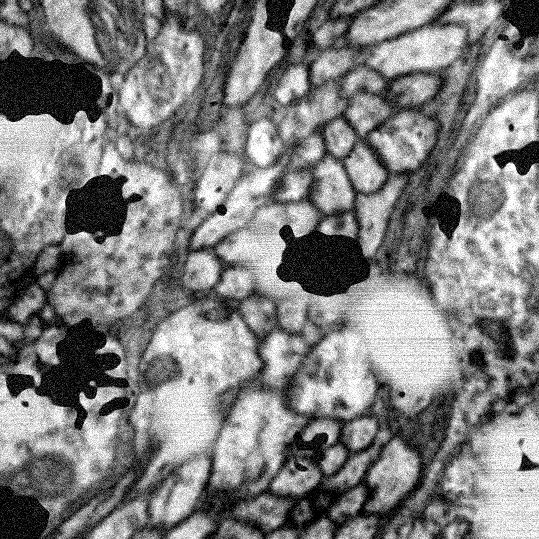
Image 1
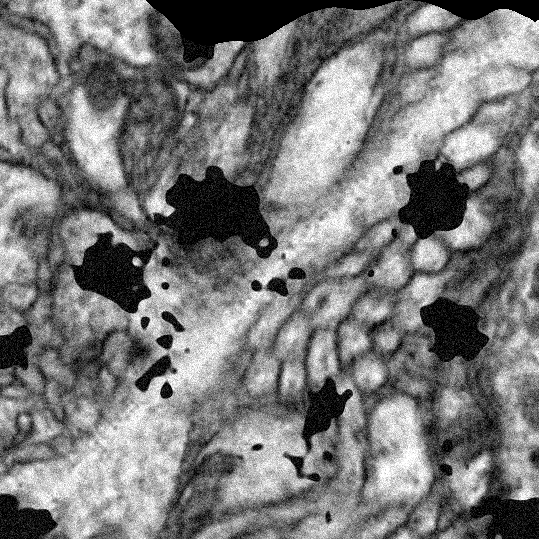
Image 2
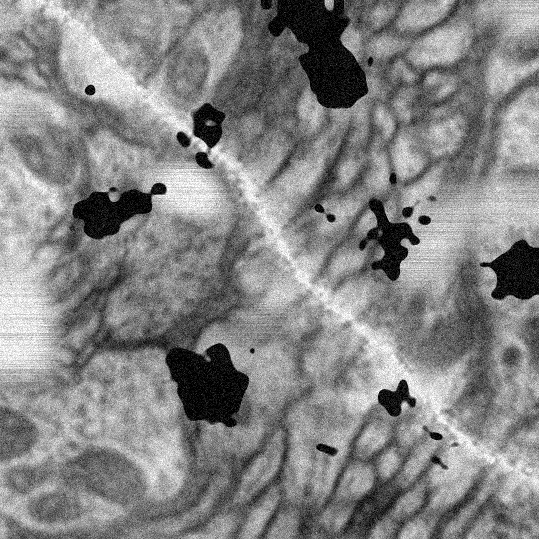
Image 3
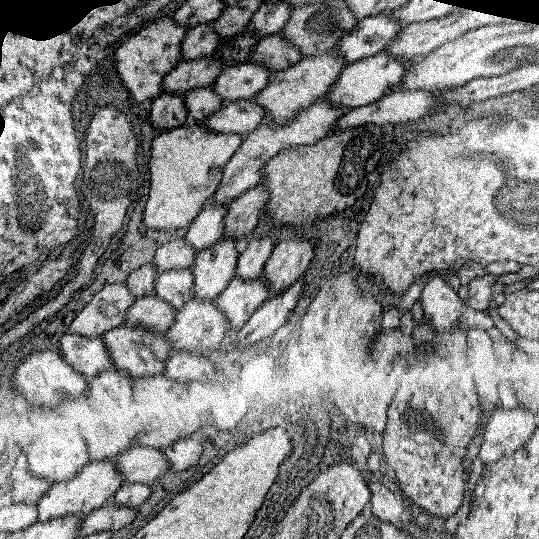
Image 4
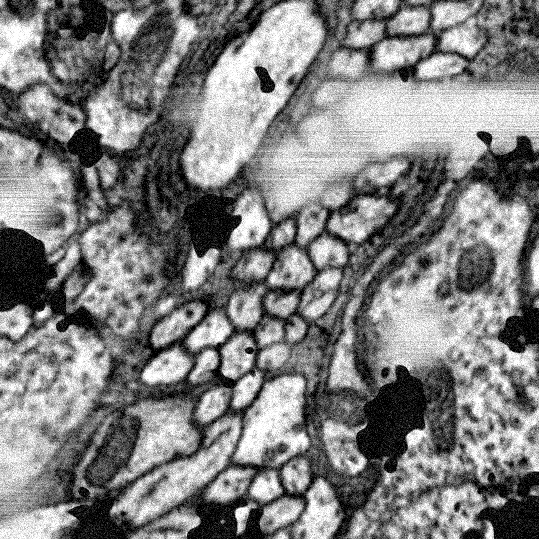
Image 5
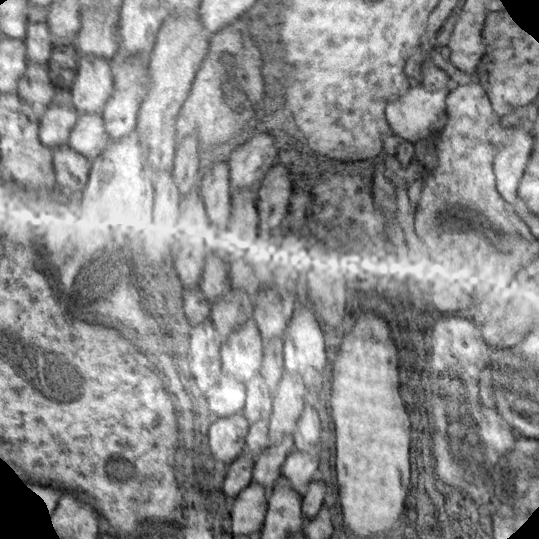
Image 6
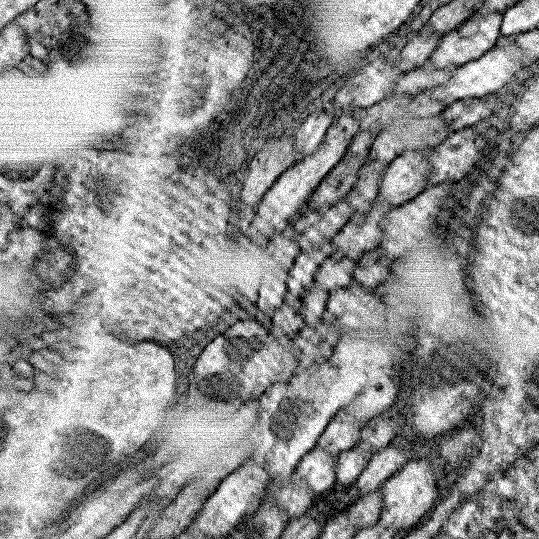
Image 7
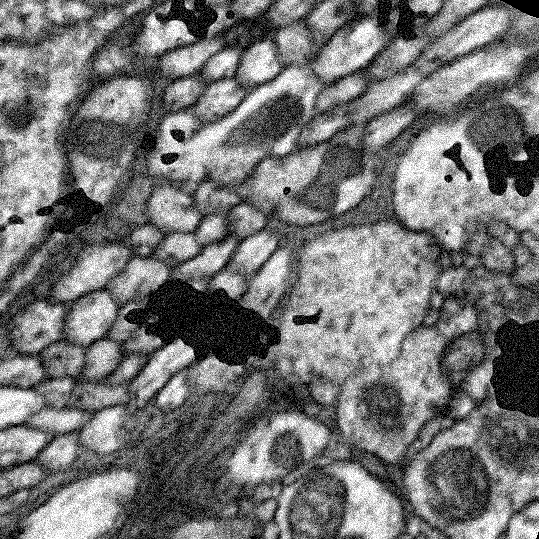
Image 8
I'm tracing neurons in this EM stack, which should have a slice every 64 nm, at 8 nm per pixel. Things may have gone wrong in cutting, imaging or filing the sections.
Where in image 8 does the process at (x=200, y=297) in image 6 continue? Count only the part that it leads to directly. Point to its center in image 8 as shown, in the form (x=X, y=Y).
(x=140, y=241)

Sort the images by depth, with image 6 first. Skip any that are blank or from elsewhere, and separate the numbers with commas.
6, 5, 4, 2, 1, 3, 7, 8

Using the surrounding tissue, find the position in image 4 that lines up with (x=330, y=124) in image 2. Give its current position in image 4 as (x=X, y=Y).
(x=191, y=529)

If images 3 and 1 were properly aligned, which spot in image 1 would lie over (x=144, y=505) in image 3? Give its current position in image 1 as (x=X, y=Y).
(x=79, y=493)

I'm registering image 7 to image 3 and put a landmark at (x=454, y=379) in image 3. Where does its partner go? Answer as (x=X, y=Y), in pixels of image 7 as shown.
(x=441, y=412)

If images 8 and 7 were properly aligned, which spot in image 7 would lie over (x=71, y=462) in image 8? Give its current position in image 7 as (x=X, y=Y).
(x=408, y=41)

